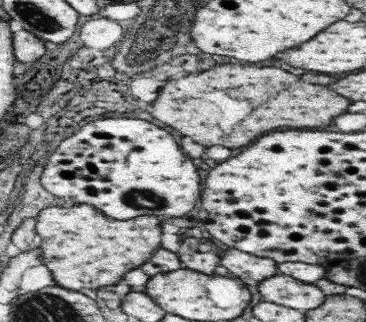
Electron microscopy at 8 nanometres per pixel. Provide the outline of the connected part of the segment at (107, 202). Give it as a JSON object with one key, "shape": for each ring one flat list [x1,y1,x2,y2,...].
{"shape":[[104,118,82,126,76,134,72,134,72,138,62,140,48,158,42,184,54,196,70,196,76,204,90,204,116,220,130,220,142,214,178,218,190,212,200,198,198,170,194,162,180,150,174,136,138,118]]}

